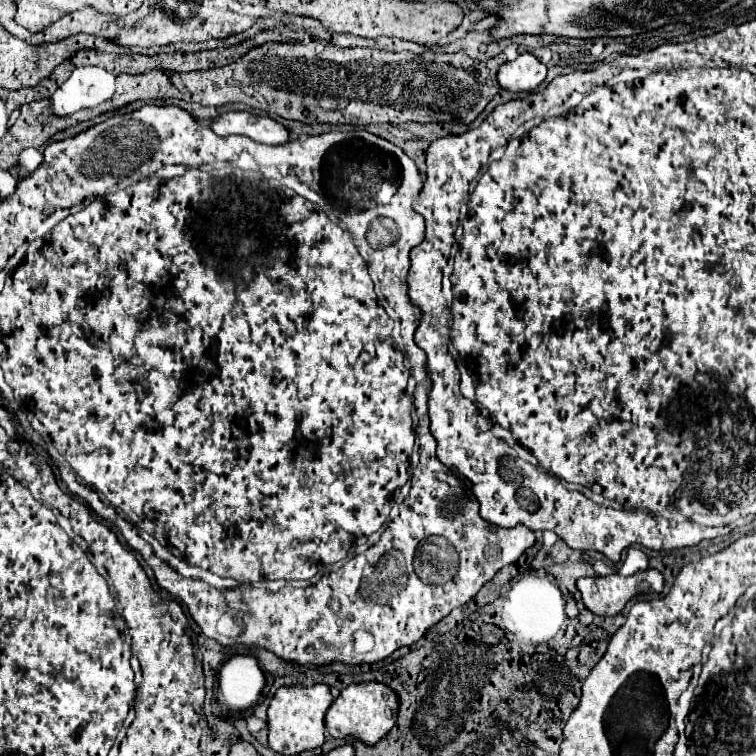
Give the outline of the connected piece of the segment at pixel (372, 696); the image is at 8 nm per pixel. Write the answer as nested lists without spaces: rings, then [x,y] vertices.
[[[376,681],[358,683],[358,685],[352,683],[346,689],[342,689],[338,699],[326,711],[324,725],[334,739],[354,737],[354,739],[362,741],[364,745],[372,747],[382,737],[386,737],[388,731],[396,725],[396,715],[398,715],[398,699],[392,689],[388,689]]]

